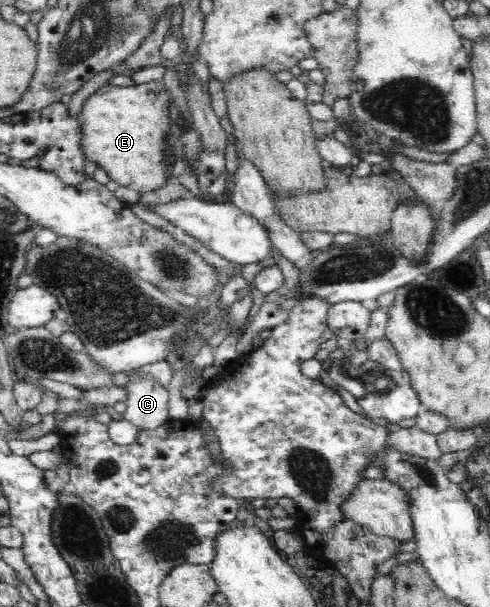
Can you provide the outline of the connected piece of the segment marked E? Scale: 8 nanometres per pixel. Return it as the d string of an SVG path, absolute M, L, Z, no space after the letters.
M158 82L98 88L86 99L77 115L85 160L96 162L119 186L126 186L140 194L174 180L168 178L164 160L164 138L170 128L168 102L170 94Z

